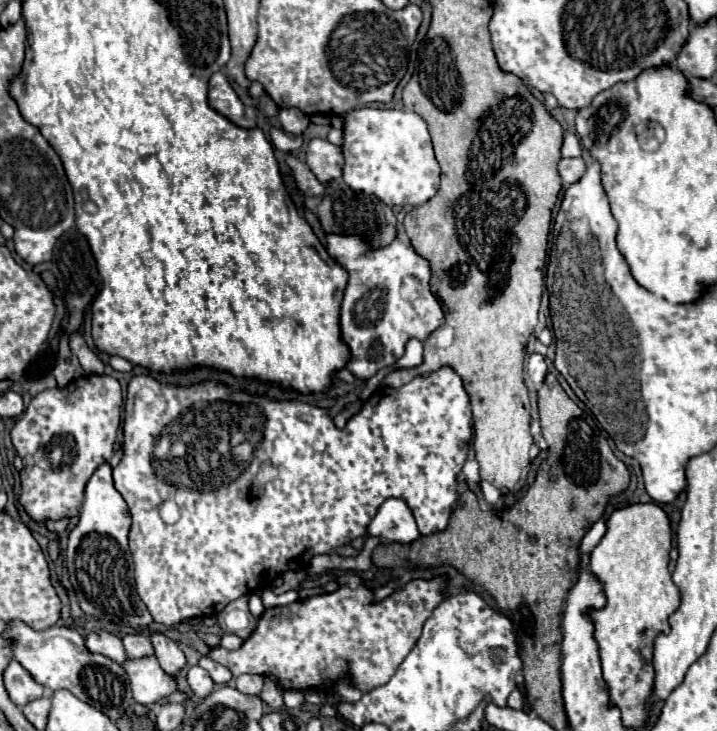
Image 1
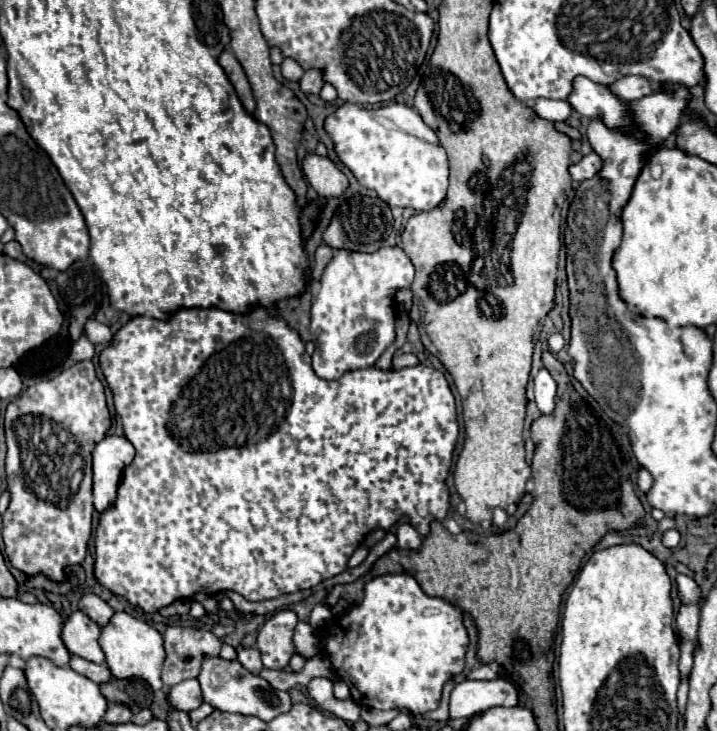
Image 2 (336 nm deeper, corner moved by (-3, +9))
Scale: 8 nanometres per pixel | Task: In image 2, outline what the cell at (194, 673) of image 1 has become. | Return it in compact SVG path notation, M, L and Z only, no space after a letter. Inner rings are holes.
M183 680L175 684L173 688L167 690L167 702L173 710L179 712L191 712L201 706L201 692L199 692L199 682L193 680Z

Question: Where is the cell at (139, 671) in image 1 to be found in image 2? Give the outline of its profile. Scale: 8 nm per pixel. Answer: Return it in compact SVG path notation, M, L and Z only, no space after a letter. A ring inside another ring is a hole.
M115 612L111 620L101 628L99 646L109 658L107 666L113 676L119 676L119 678L135 676L135 678L147 680L153 690L163 688L163 682L159 680L159 664L163 662L163 636L147 622L127 612Z

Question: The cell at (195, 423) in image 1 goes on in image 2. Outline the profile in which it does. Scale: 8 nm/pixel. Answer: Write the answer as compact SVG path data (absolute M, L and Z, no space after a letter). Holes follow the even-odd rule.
M213 306L177 308L163 318L133 316L113 334L113 342L99 354L99 368L113 392L113 404L121 416L125 438L135 446L137 454L121 478L115 502L99 518L95 534L95 580L145 612L157 612L175 600L191 598L195 592L211 594L231 590L247 600L267 600L313 588L341 574L359 542L375 528L389 530L401 516L409 516L415 530L427 536L429 524L447 516L449 492L445 480L459 428L455 398L445 376L435 368L417 364L401 370L379 370L371 366L345 372L339 380L323 380L315 376L299 332L263 306L253 306L247 314L235 314Z

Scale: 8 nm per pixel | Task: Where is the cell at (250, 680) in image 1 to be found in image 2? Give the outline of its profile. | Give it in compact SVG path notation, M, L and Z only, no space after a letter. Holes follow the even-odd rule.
M239 648L237 650L237 660L251 672L259 674L263 670L263 662L261 662L261 652L257 648Z

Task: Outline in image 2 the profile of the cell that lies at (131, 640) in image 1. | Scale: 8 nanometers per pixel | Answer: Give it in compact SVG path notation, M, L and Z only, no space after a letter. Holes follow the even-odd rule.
M87 592L81 596L79 610L99 626L107 624L107 620L111 620L111 612L113 612L111 606L105 600L101 600L99 596L95 596L93 592Z

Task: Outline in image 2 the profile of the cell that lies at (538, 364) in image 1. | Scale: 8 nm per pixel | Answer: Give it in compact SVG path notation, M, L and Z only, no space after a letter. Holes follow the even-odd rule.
M541 368L535 376L535 404L541 414L551 414L555 410L555 388L557 384L551 374Z

